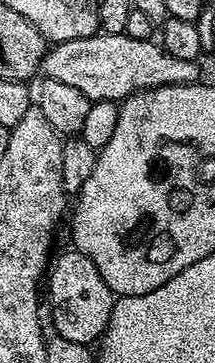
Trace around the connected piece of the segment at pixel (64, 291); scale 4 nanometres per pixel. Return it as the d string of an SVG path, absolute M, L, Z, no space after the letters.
M77 250L69 251L59 260L57 257L49 269L48 299L52 306L53 321L60 334L69 341L90 346L105 332L116 297L111 292L108 282L100 278L100 270L96 270L96 262L92 262L92 258Z

